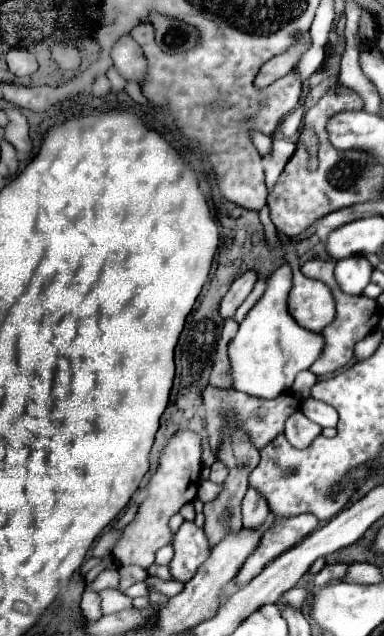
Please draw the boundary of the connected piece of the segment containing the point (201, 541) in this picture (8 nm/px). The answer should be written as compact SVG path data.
M185 521L173 537L174 556L169 563L173 581L187 583L197 569L207 561L211 547L203 527L197 527L193 521Z

